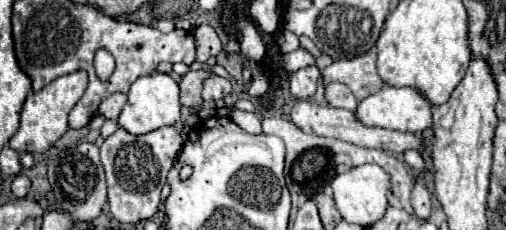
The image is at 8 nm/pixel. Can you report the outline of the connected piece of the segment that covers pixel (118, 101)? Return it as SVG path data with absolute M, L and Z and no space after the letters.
M113 93L113 95L109 95L109 97L99 105L99 115L103 115L105 119L111 119L111 121L117 123L117 117L119 117L125 101L127 101L127 95L125 95L125 93Z

